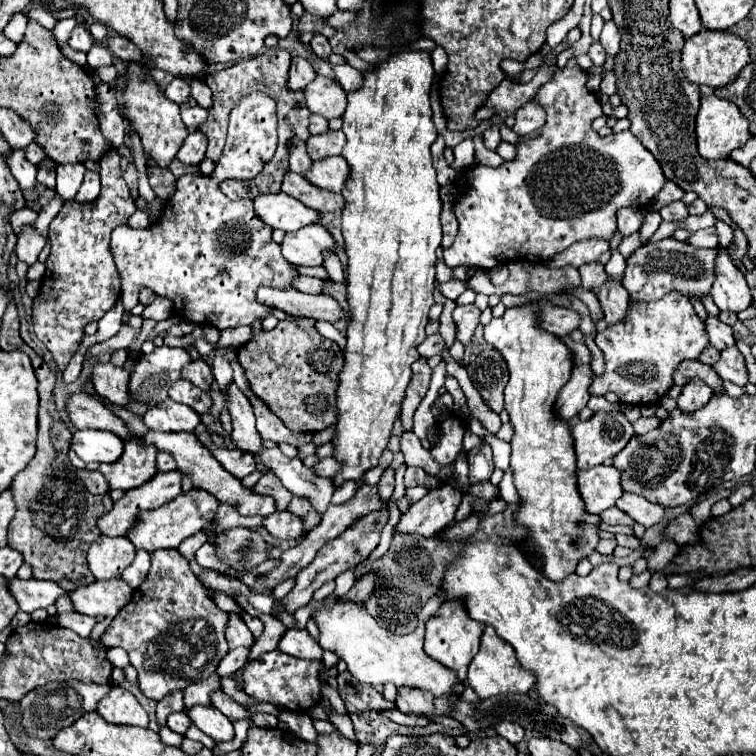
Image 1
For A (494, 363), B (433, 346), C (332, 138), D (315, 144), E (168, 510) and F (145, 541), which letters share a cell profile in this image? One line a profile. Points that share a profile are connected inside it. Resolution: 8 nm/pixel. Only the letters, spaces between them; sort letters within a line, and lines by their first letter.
A
B
C D
E F

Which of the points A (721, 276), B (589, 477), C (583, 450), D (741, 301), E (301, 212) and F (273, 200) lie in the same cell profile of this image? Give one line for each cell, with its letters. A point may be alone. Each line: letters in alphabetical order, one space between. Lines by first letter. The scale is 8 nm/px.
A D
B
C
E F

